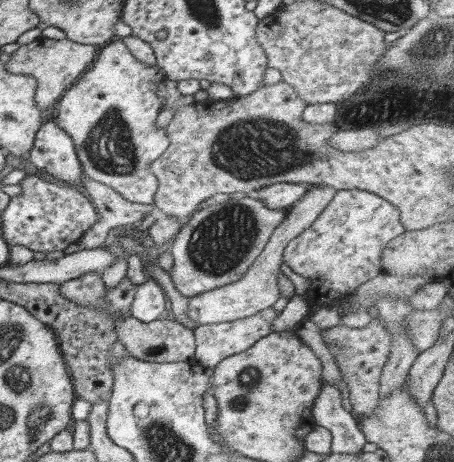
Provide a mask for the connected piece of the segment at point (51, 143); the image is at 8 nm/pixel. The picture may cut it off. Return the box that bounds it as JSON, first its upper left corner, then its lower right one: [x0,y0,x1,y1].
[28,121,83,188]

